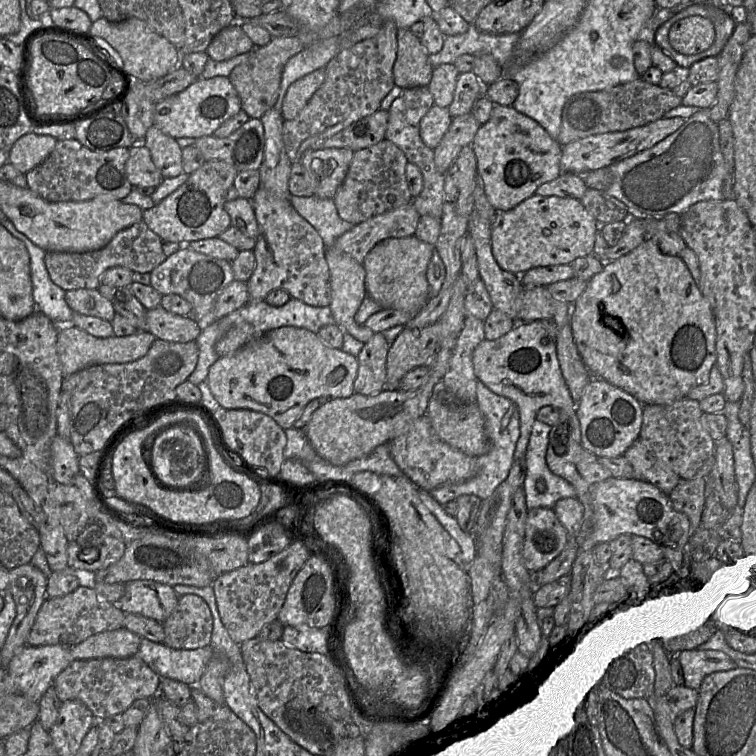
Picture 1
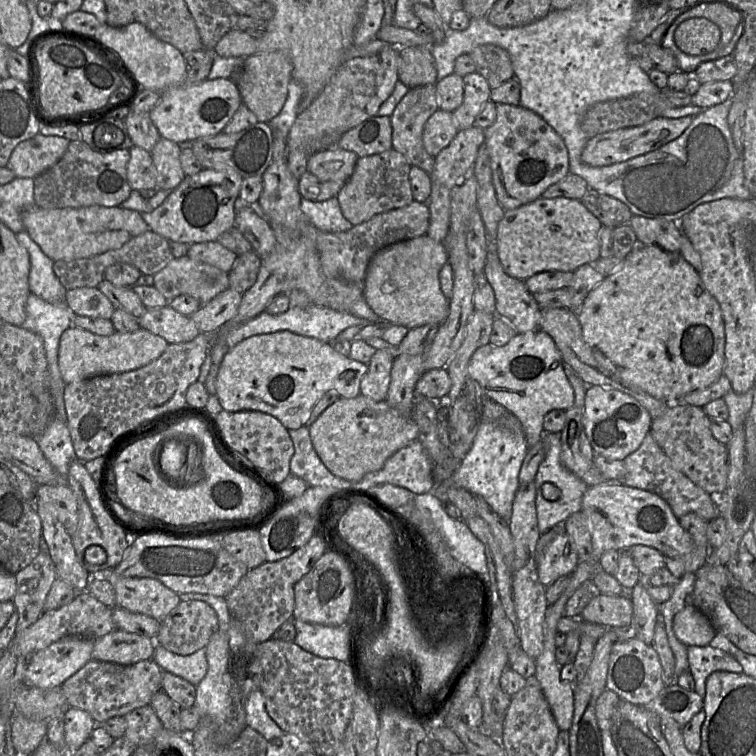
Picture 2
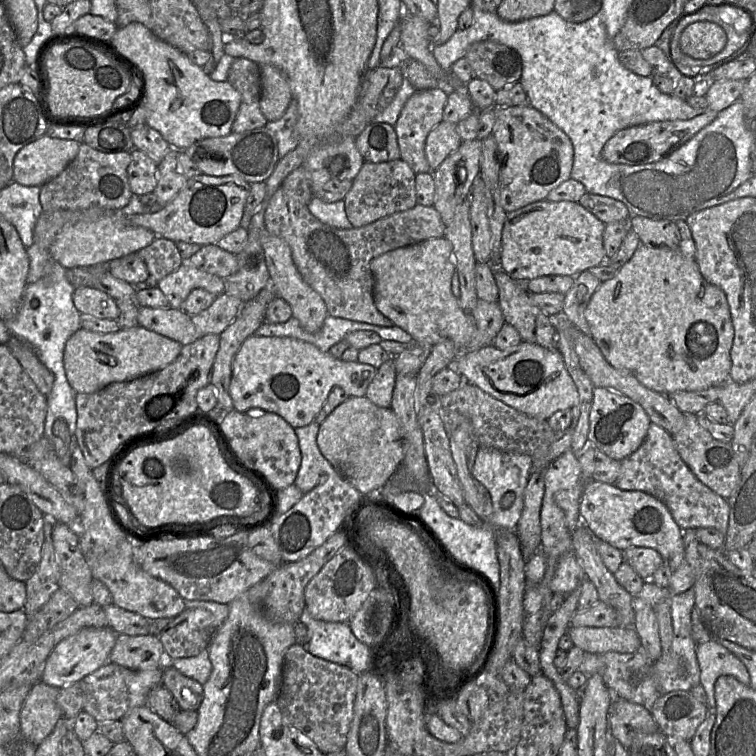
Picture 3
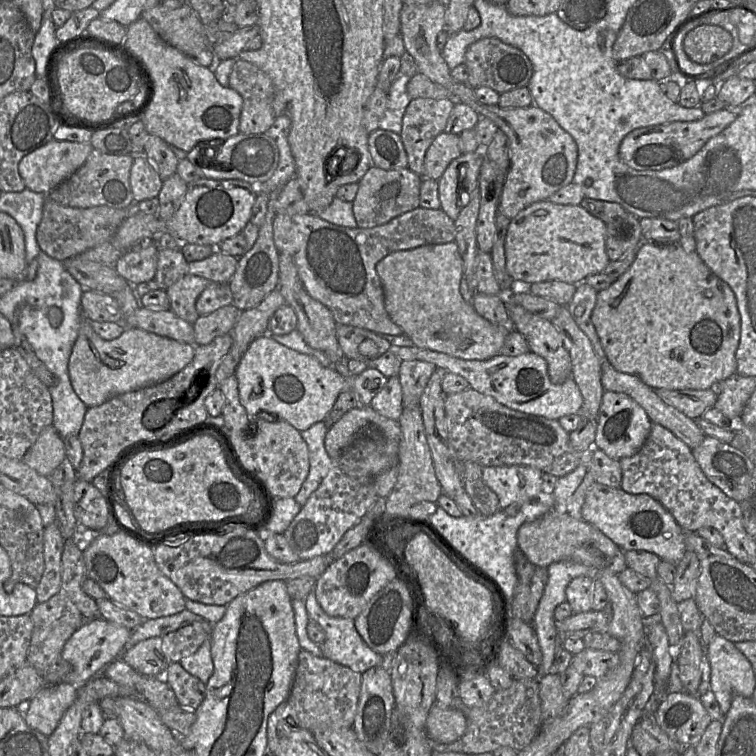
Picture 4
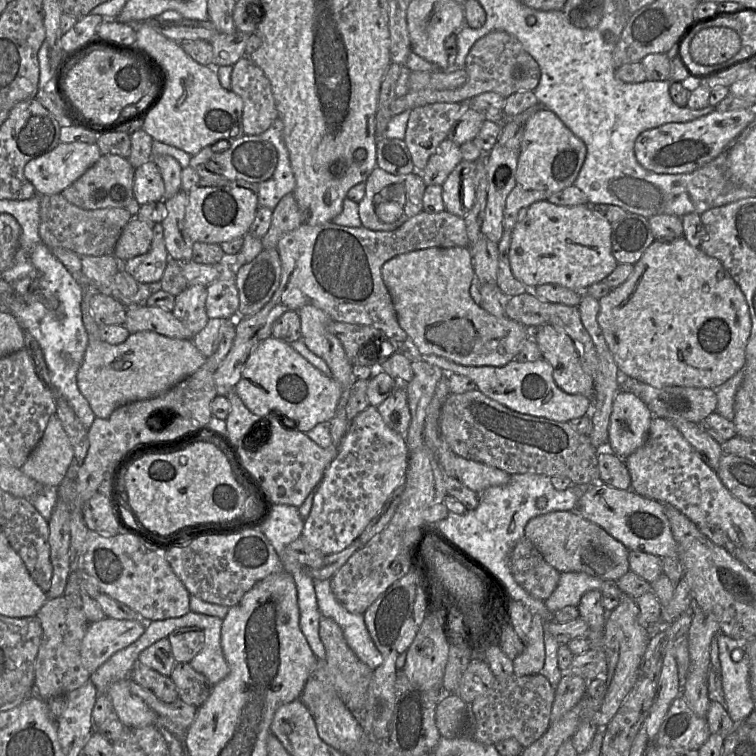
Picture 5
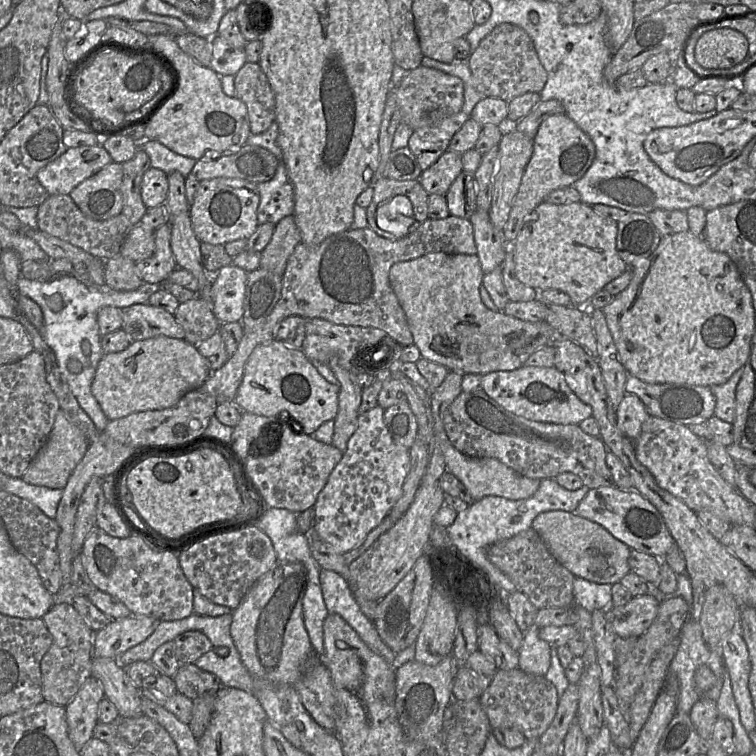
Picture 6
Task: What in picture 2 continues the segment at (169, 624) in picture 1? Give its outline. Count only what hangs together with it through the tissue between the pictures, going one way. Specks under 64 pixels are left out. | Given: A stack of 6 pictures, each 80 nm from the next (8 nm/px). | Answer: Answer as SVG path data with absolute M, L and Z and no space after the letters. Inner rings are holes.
M181 600L160 622L155 641L175 654L189 655L206 647L218 630L217 614L209 604Z

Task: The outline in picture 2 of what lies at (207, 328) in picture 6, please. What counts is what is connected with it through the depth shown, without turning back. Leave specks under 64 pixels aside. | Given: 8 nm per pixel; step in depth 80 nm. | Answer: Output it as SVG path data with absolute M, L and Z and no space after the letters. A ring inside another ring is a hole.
M188 255L174 258L154 276L154 287L168 300L179 295L197 299L201 306L209 303L219 293L229 288L228 273L206 263L192 260Z

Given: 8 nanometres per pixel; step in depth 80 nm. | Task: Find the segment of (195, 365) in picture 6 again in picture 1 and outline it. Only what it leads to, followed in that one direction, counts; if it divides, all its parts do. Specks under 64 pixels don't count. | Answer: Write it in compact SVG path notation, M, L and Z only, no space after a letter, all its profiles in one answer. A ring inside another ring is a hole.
M72 324L58 325L57 350L64 377L96 364L127 363L143 357L157 339L149 331L128 336L96 337Z

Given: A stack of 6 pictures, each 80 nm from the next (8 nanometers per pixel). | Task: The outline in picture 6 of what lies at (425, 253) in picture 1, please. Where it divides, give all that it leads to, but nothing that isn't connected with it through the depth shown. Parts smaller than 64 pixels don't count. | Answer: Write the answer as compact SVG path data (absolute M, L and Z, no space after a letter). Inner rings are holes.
M433 252L421 256L419 258L397 262L392 265L389 270L389 282L397 296L397 299L405 313L409 329L413 335L414 343L422 358L427 359L431 362L441 364L445 366L449 371L458 372L460 374L487 374L496 371L511 371L525 366L527 359L539 348L545 346L553 346L553 342L556 339L560 339L562 336L546 321L542 322L527 322L509 316L503 311L492 311L488 309L482 302L479 292L479 287L482 285L484 272L481 268L480 261L477 255L468 254L447 254L444 252Z

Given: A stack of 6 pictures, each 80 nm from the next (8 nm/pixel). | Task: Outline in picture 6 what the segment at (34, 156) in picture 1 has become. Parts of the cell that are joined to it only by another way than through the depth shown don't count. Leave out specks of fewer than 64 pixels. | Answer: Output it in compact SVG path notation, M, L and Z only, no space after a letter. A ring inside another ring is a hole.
M99 144L68 148L38 171L37 179L52 194L69 194L77 185L113 161Z

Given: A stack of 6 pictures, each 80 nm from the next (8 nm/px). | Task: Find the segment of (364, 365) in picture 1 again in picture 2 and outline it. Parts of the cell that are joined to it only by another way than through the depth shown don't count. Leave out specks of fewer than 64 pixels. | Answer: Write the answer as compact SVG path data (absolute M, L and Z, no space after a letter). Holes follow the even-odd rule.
M395 348L378 349L367 364L368 370L360 382L360 394L374 401L387 398Z

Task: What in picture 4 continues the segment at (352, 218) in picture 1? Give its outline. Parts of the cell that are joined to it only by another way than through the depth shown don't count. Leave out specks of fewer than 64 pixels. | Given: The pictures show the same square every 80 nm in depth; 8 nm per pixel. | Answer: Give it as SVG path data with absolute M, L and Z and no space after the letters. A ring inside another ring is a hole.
M371 165L358 182L357 195L352 201L353 214L359 228L373 228L420 206L422 176L407 168L384 170Z

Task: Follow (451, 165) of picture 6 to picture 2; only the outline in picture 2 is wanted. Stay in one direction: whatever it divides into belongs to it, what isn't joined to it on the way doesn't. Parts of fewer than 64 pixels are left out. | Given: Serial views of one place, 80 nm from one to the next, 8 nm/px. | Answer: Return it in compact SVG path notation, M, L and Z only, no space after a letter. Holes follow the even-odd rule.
M439 108L424 126L422 139L425 150L435 158L451 143L458 131L452 113Z

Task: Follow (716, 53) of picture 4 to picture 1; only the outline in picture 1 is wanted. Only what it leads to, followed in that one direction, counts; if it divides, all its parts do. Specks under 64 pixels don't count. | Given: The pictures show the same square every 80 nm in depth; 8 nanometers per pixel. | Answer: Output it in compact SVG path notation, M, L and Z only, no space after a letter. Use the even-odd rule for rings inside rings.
M688 16L671 26L668 38L678 53L695 55L711 47L715 40L715 27L708 18Z

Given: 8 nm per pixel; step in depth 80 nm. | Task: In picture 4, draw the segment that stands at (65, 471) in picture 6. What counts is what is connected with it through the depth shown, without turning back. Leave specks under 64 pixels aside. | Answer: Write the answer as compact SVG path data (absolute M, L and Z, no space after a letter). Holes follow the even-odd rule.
M51 424L40 432L22 460L39 474L49 477L65 458L64 440Z

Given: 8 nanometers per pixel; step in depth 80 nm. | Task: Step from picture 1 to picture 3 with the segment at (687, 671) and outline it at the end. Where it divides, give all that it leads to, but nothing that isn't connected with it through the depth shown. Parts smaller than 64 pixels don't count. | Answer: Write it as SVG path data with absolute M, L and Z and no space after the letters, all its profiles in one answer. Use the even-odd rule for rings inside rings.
M715 637L697 645L696 658L700 668L700 685L708 696L708 713L715 706L715 682L720 676L732 676L742 684L750 686L750 675L744 663L719 644Z

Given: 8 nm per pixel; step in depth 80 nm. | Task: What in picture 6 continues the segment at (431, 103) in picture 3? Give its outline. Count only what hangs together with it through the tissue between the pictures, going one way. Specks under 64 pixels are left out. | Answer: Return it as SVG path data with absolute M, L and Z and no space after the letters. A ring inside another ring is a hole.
M461 110L437 125L413 130L407 147L417 159L422 171L427 170L448 150L452 137L470 117Z

